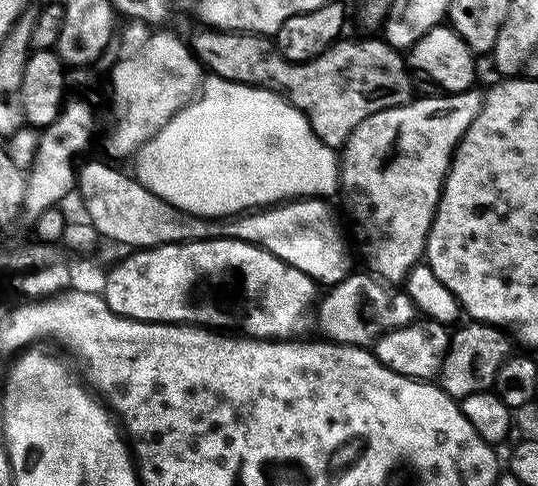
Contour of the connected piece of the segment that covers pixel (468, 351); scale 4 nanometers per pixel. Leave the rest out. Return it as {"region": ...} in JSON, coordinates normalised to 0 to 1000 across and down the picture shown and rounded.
{"region":[[[879,656],[864,665],[868,669],[853,667],[836,685],[836,712],[810,778],[810,790],[846,821],[916,802],[922,763],[929,763],[929,747],[937,747],[937,739],[952,726],[950,695],[928,671],[905,669],[901,660]]]}

